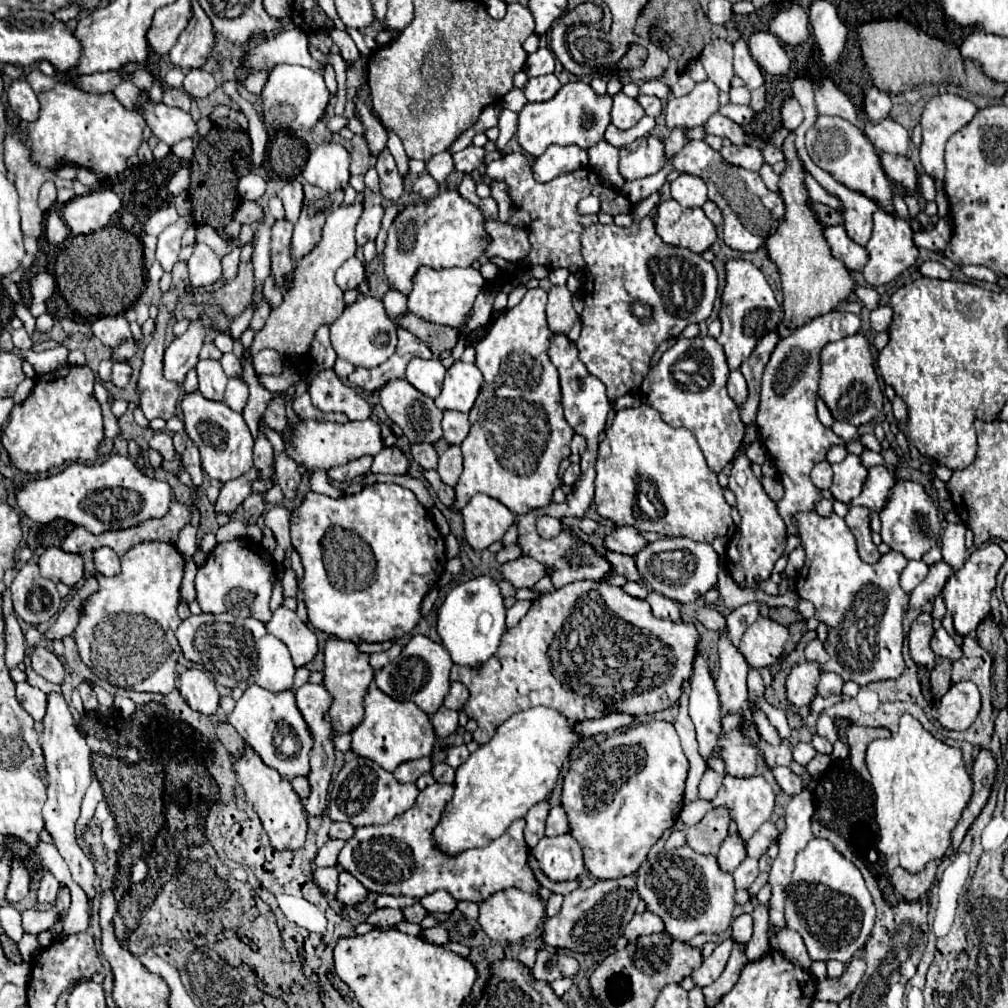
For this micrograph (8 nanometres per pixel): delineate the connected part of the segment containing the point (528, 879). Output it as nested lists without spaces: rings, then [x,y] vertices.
[[[434,783],[420,791],[412,809],[394,817],[386,825],[356,827],[338,855],[338,865],[354,875],[368,891],[386,895],[424,897],[436,889],[448,889],[456,901],[484,901],[492,893],[508,887],[518,887],[528,893],[538,891],[538,881],[526,863],[528,845],[522,829],[524,819],[516,819],[504,835],[490,841],[486,847],[466,849],[458,855],[446,855],[434,841],[434,827],[440,823],[446,805],[454,797],[454,787]]]

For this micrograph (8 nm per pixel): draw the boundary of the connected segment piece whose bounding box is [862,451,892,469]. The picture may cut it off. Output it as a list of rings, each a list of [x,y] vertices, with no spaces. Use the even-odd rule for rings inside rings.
[[[866,451],[864,455],[862,455],[862,459],[864,459],[864,465],[866,467],[874,467],[874,465],[884,465],[884,467],[888,467],[888,469],[892,469],[892,465],[880,455],[880,453],[872,453],[872,451]]]

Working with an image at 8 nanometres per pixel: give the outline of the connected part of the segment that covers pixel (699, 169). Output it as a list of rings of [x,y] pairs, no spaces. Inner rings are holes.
[[[688,141],[684,145],[684,149],[672,159],[672,163],[668,163],[664,167],[662,173],[626,181],[622,187],[622,193],[632,203],[646,199],[666,181],[666,173],[670,173],[672,169],[676,169],[680,173],[692,173],[692,175],[698,175],[704,179],[704,183],[708,185],[708,199],[714,201],[724,215],[724,241],[728,247],[738,249],[738,251],[756,251],[762,243],[766,243],[768,235],[776,231],[776,225],[778,225],[780,217],[784,215],[784,203],[782,203],[780,195],[768,191],[758,173],[746,171],[742,167],[736,167],[736,165],[724,161],[722,155],[718,151],[714,151],[712,147],[708,147],[704,141]],[[774,201],[776,201],[776,217],[774,217]]]

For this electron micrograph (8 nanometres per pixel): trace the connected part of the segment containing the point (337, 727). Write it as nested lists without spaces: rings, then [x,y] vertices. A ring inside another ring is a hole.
[[[330,637],[324,647],[324,687],[334,697],[330,707],[332,731],[352,731],[364,719],[364,697],[374,679],[374,667],[370,665],[370,655],[358,651],[352,641],[342,641],[338,637]]]

